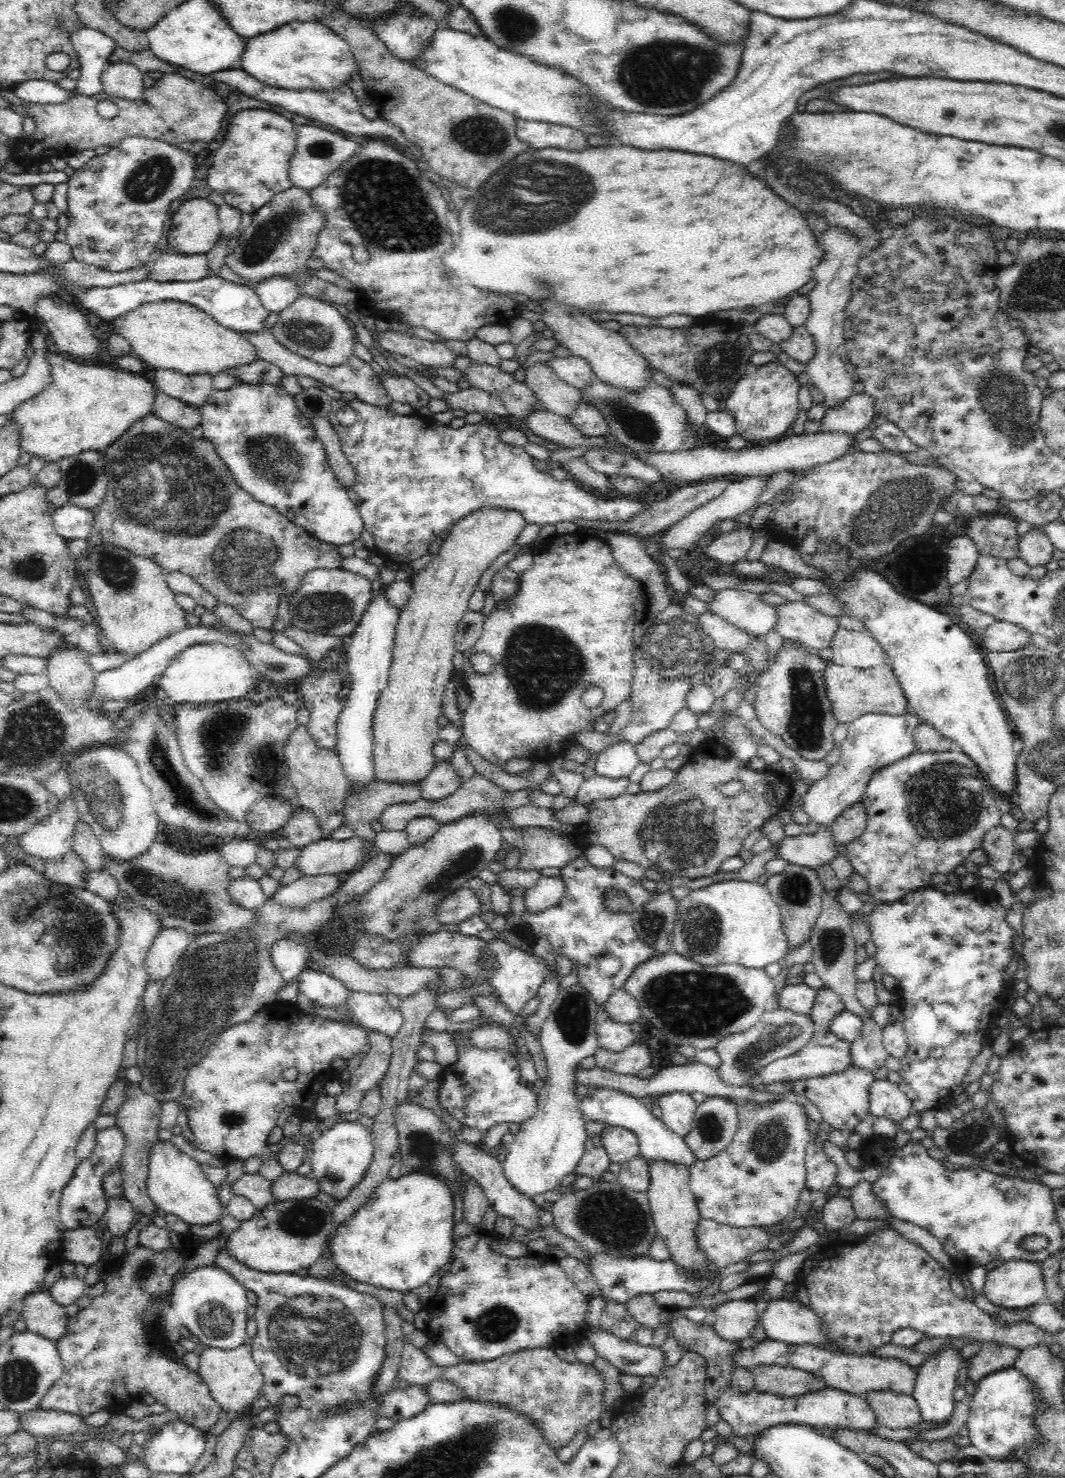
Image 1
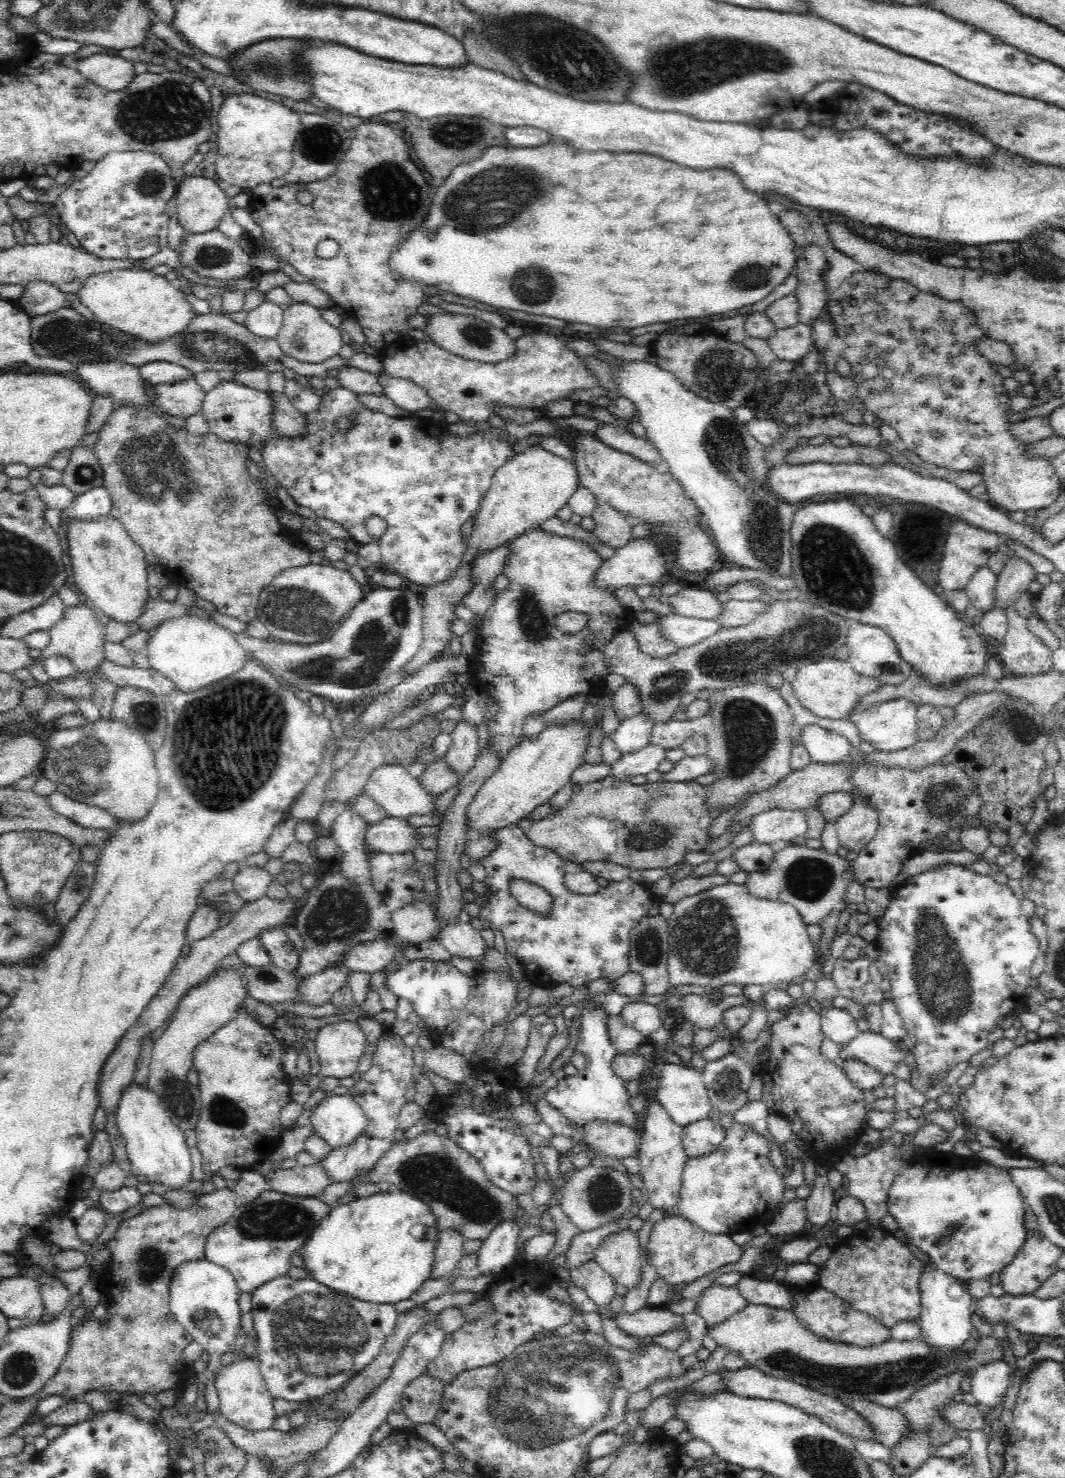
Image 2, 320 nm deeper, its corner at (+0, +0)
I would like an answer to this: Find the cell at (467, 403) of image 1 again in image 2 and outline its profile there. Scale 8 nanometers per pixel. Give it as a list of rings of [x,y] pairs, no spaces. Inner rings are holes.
[[[376,373],[378,383],[382,386],[383,395],[390,398],[396,407],[411,414],[423,409],[433,408],[430,396],[408,380],[391,378],[388,374]]]

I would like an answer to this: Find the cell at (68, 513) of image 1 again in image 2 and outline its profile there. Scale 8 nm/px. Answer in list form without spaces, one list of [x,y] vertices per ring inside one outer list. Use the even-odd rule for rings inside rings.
[[[102,486],[76,496],[68,510],[70,517],[81,518],[82,520],[96,520],[100,516],[110,514],[112,507],[113,500],[110,492]]]

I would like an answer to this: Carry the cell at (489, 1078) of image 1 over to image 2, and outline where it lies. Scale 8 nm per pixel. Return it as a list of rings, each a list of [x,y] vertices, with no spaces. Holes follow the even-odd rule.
[[[585,1000],[579,1006],[578,1014],[578,1036],[573,1045],[574,1050],[580,1051],[587,1060],[584,1070],[579,1071],[576,1076],[566,1076],[554,1088],[545,1092],[546,1100],[567,1118],[583,1127],[588,1120],[608,1120],[618,1122],[636,1129],[636,1116],[628,1106],[628,1093],[626,1093],[625,1082],[612,1071],[613,1058],[618,1054],[609,1037],[605,1007],[593,1000]]]

